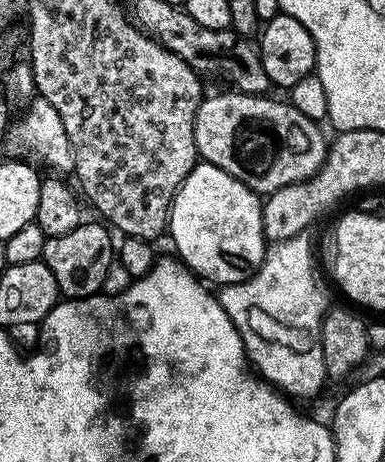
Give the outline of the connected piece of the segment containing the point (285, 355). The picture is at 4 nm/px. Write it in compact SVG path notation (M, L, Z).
M309 233L297 234L288 240L280 240L279 242L273 243L267 249L266 256L263 258L261 264L256 267L246 281L234 282L231 286L223 286L217 295L218 303L224 308L224 312L228 312L232 324L236 324L236 332L240 332L240 340L246 349L246 357L249 365L265 381L269 382L271 386L285 392L287 395L293 396L295 399L310 398L313 394L320 393L322 390L322 381L327 381L328 378L324 356L322 355L322 320L326 317L328 309L328 303L326 303L326 286L322 283L322 278L318 275L317 268L314 267L314 242L310 237L311 235Z

